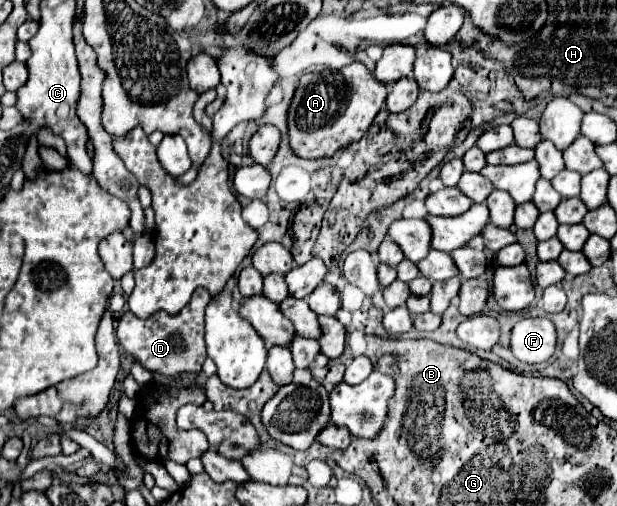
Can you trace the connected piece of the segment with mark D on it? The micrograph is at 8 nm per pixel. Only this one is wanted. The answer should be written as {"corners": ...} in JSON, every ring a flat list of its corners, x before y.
{"corners":[[196,289,196,293,192,295,190,303,176,315,176,317,170,317,168,313,160,311,160,313,154,313,152,317,148,319,136,319,132,311,124,313,120,323,118,323,118,341,120,345,130,353,134,355,146,369,150,371,156,371,160,375,170,375,172,379,182,375,182,373,200,373,202,371,202,363,206,359,206,345,204,345,204,309,206,305,210,303,210,293,206,289]]}

